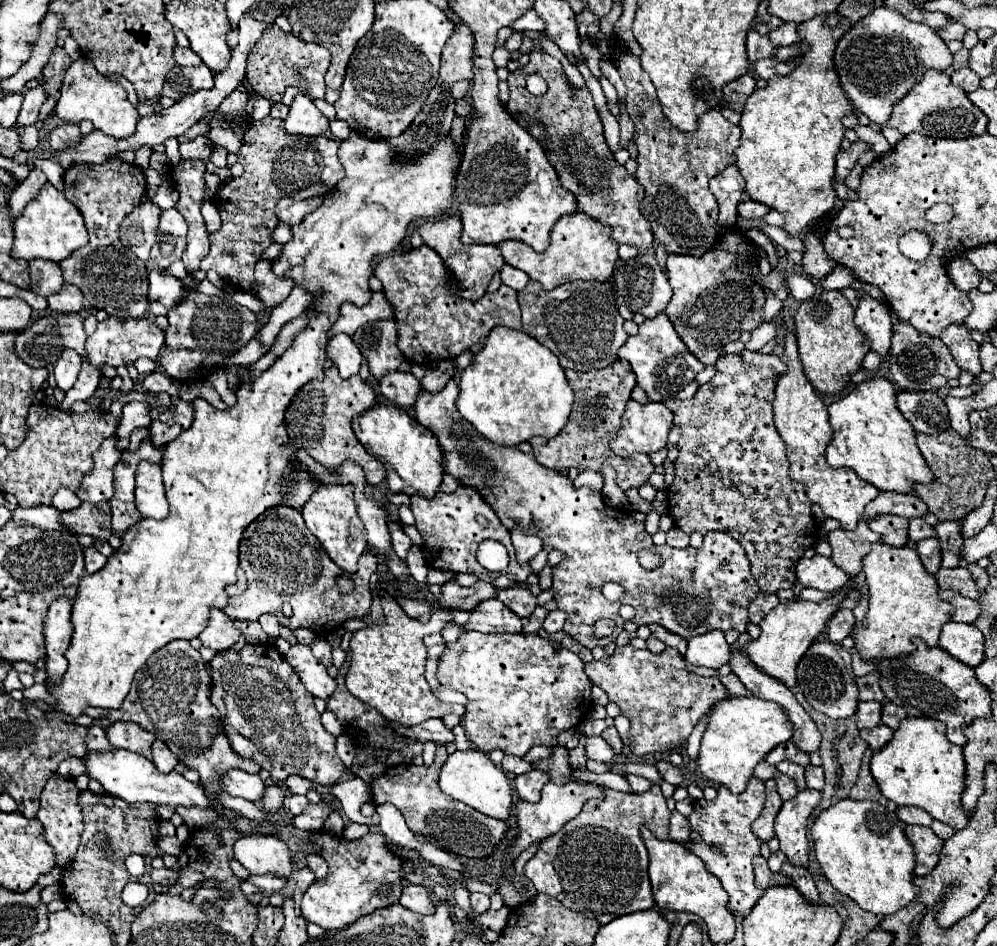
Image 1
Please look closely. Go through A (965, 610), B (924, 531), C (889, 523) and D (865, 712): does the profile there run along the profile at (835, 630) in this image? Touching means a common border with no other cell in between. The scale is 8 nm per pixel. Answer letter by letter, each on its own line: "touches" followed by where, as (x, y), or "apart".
A: apart
B: apart
C: apart
D: apart

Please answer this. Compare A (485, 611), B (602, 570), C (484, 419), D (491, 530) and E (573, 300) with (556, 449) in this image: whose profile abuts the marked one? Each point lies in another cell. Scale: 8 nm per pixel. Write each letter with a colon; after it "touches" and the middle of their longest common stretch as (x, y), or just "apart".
A: apart
B: touches (546, 466)
C: touches (569, 413)
D: apart
E: touches (591, 369)

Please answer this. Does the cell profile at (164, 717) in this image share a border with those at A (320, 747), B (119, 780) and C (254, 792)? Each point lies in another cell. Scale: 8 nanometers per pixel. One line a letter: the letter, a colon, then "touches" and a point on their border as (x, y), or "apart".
A: touches (221, 724)
B: touches (206, 795)
C: touches (238, 796)

